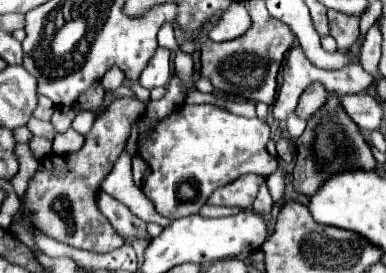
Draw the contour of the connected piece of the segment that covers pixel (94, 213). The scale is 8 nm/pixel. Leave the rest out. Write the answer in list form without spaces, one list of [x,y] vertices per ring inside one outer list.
[[[136,97],[116,99],[106,113],[96,117],[86,143],[80,151],[68,155],[50,155],[40,161],[38,173],[30,181],[24,207],[32,211],[32,221],[52,239],[58,239],[70,247],[86,249],[92,253],[110,253],[124,245],[124,239],[114,231],[114,227],[100,215],[96,207],[96,193],[100,181],[108,175],[114,161],[126,147],[132,131],[132,123],[146,113],[148,103]]]

